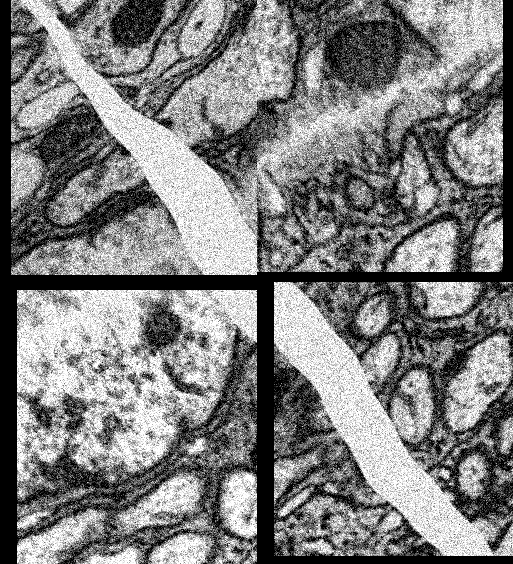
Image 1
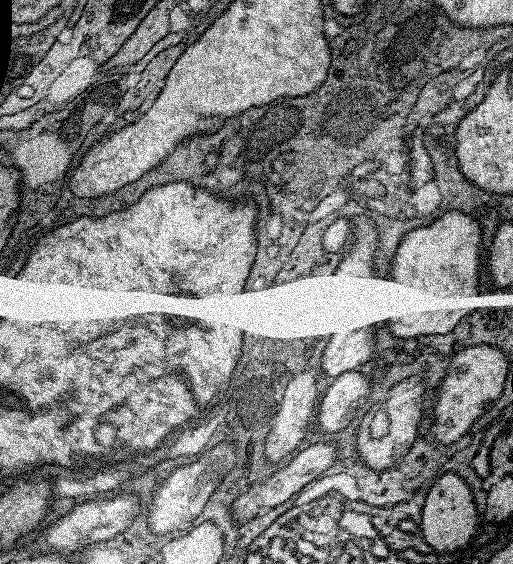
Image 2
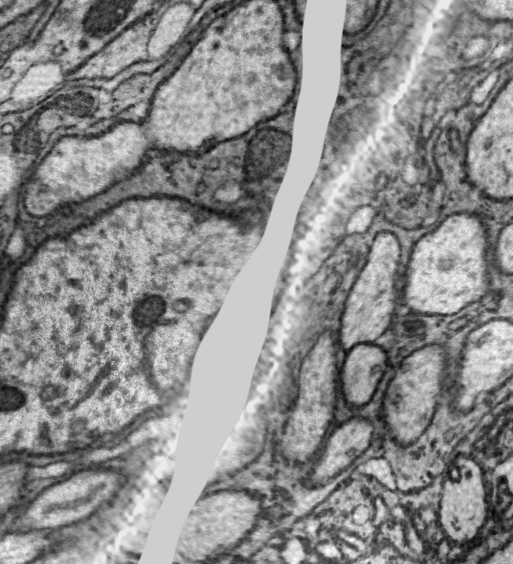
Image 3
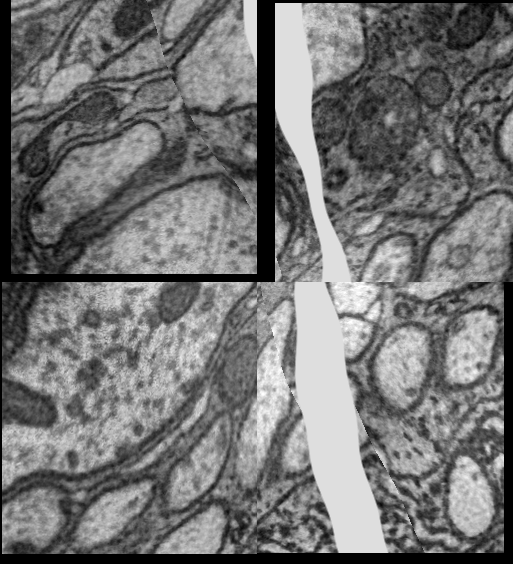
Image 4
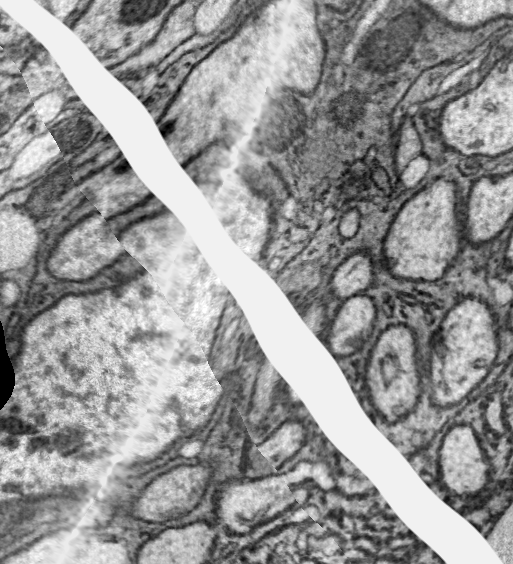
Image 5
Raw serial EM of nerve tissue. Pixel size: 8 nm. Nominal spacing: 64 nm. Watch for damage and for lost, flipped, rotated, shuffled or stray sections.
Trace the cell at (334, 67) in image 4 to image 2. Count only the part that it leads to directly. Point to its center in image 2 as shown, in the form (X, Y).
(271, 46)

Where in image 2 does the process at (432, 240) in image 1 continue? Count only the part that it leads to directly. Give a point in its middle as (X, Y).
(438, 278)

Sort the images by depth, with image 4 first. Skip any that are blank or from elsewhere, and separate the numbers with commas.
4, 3, 2, 5, 1

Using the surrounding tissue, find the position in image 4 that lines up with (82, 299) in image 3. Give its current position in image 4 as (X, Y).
(100, 307)

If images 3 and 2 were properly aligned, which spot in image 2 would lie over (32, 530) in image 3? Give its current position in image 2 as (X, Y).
(78, 543)

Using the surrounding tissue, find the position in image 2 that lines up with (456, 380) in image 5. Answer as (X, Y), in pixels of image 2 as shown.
(450, 424)

